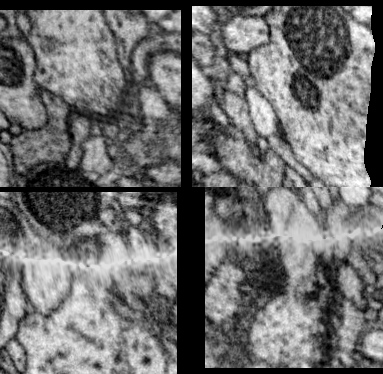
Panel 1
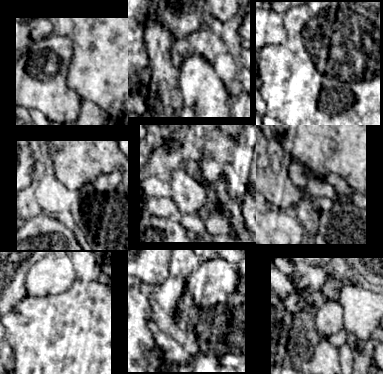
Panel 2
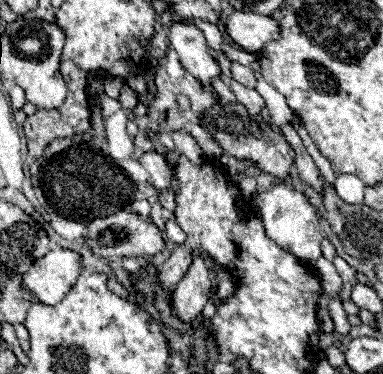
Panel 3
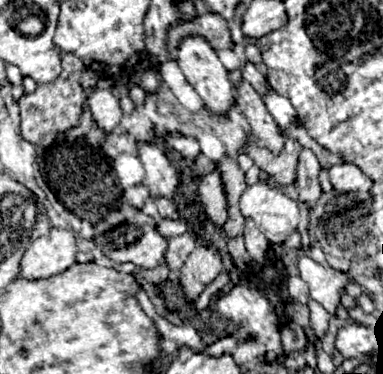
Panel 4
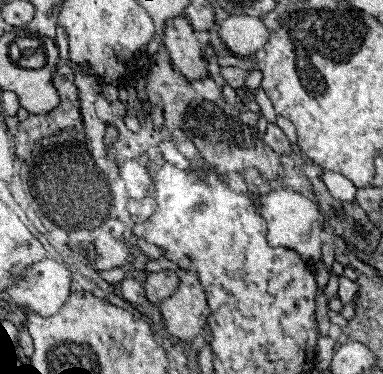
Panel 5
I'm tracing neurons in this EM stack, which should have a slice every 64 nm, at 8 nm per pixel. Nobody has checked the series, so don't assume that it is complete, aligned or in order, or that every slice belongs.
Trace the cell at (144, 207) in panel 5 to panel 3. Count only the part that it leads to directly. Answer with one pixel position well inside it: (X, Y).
(169, 198)

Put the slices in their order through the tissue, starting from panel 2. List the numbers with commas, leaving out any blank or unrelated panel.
2, 4, 1, 3, 5

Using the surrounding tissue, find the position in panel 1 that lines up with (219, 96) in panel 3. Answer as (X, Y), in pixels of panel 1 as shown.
(204, 108)

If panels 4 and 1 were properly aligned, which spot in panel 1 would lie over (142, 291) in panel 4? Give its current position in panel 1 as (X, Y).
(146, 311)

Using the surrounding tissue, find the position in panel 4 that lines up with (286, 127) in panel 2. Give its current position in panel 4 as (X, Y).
(306, 115)

